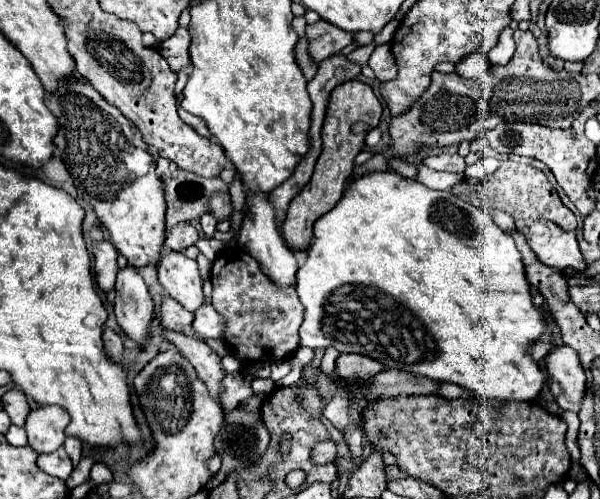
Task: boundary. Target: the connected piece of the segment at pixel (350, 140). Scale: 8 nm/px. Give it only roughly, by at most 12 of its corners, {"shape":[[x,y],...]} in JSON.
{"shape":[[363,81],[331,91],[323,153],[289,203],[281,237],[307,251],[313,223],[343,197],[381,117]]}

